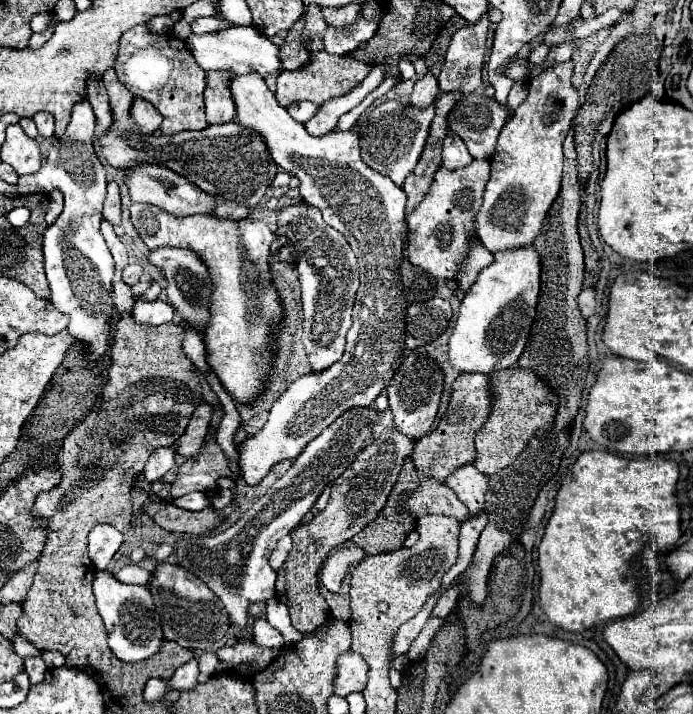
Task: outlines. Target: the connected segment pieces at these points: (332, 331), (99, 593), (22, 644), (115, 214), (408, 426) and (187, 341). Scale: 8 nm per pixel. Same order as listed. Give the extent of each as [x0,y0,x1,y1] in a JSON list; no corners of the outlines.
[[278,205,360,371],[94,569,164,663],[12,633,40,659],[102,181,120,225],[386,355,442,441],[182,329,208,373]]

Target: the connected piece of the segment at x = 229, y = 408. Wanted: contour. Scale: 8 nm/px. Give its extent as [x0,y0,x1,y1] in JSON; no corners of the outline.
[204,369,242,475]

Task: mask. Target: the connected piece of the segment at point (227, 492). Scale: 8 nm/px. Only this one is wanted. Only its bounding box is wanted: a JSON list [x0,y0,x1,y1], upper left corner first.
[212,489,234,509]

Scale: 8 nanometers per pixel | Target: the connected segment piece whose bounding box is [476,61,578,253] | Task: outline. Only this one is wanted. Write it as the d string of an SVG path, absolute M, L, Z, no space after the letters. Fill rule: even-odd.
M566 61L530 81L526 101L514 109L498 137L496 153L490 159L492 175L486 185L484 203L476 215L478 237L490 253L534 245L544 217L560 193L562 143L578 109L578 93L570 77L572 63Z

